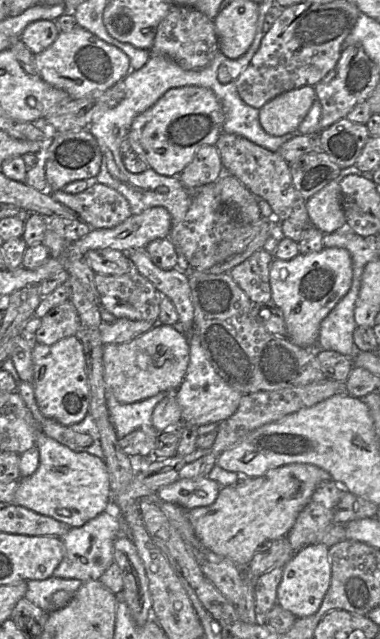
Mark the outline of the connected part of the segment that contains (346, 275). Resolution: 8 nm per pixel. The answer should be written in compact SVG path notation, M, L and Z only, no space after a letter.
M323 248L319 252L297 255L291 260L274 258L269 270L272 302L283 312L287 338L302 348L313 348L320 324L347 294L353 277L350 253L343 248Z

